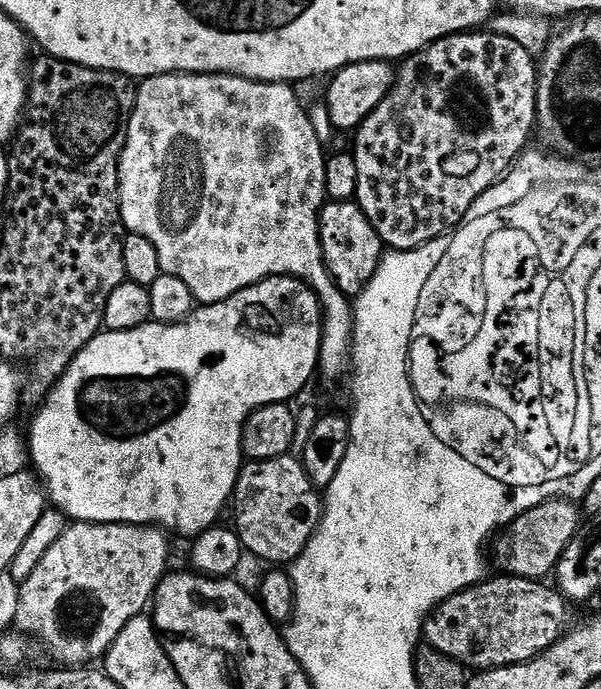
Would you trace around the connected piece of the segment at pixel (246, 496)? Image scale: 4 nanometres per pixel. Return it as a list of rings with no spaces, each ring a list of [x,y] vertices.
[[[285,454],[282,456],[275,456],[269,460],[254,460],[245,463],[241,467],[240,475],[235,477],[234,490],[236,486],[236,524],[234,523],[234,531],[240,537],[240,543],[245,553],[251,554],[256,557],[257,561],[264,562],[269,560],[269,565],[272,566],[288,566],[291,565],[298,558],[298,554],[302,554],[302,550],[310,538],[316,532],[316,527],[320,524],[320,517],[322,515],[322,496],[319,491],[314,487],[312,480],[308,477],[308,471],[304,469],[303,459],[292,457],[292,454]]]

